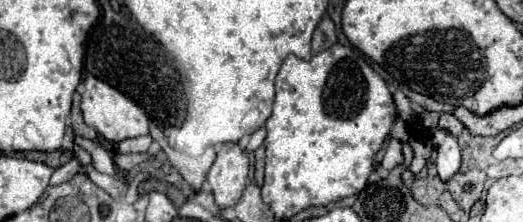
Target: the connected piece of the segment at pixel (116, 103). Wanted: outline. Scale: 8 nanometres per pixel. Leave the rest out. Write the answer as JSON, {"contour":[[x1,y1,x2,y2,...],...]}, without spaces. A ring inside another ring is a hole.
{"contour":[[93,74,85,76,83,86,85,86,85,92,83,92,83,100,81,100,81,112,83,112,85,124,95,128,103,138,107,138,111,142,121,142,125,138,149,134,145,110,141,106,137,106,133,100,125,98,125,94,121,94,119,90,115,90,107,82,95,78]]}

